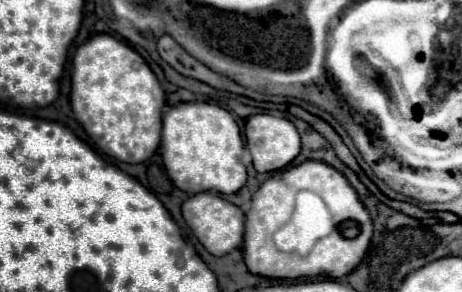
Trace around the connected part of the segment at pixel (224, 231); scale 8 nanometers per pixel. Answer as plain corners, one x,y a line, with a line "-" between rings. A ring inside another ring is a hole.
199,192
191,198
187,198
181,206
183,218
187,222
187,226
193,230
193,234
197,236
197,240
205,246
207,252
211,252
213,256
225,256
231,250
239,248
243,242
243,212
241,208
237,208
235,204
219,198
217,194
211,192

